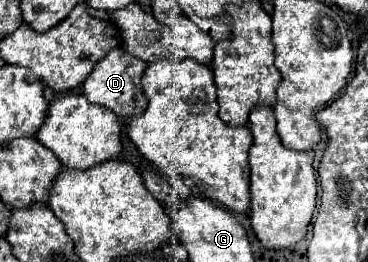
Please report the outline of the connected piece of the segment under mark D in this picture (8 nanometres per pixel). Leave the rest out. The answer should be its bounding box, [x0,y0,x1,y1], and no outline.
[82,50,148,118]

